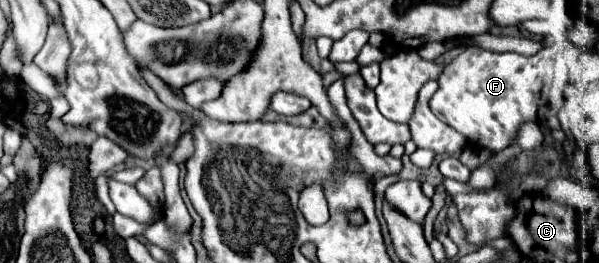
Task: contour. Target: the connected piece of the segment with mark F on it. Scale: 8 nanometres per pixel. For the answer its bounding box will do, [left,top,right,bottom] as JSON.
[430,47,554,151]

